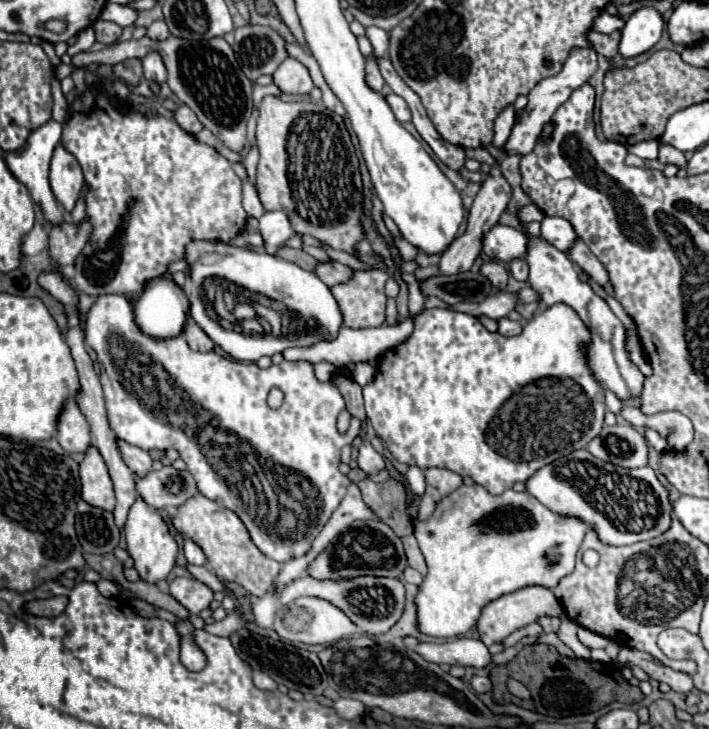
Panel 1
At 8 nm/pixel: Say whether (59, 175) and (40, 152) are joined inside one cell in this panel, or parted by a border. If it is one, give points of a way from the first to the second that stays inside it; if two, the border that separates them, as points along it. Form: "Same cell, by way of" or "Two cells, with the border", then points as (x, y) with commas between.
Two cells, with the border (60, 144), (55, 147), (50, 162), (49, 183), (58, 206), (67, 215)

